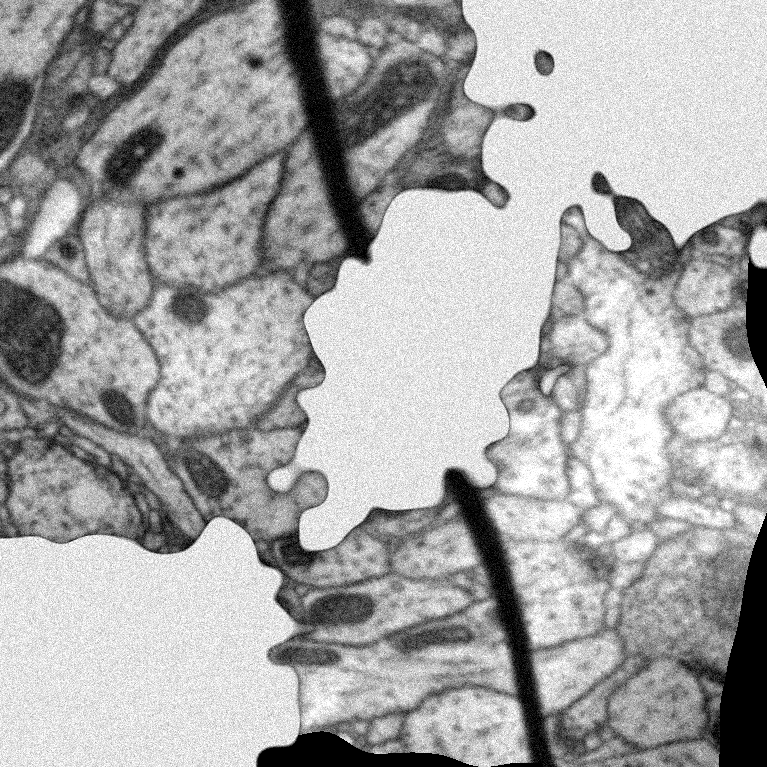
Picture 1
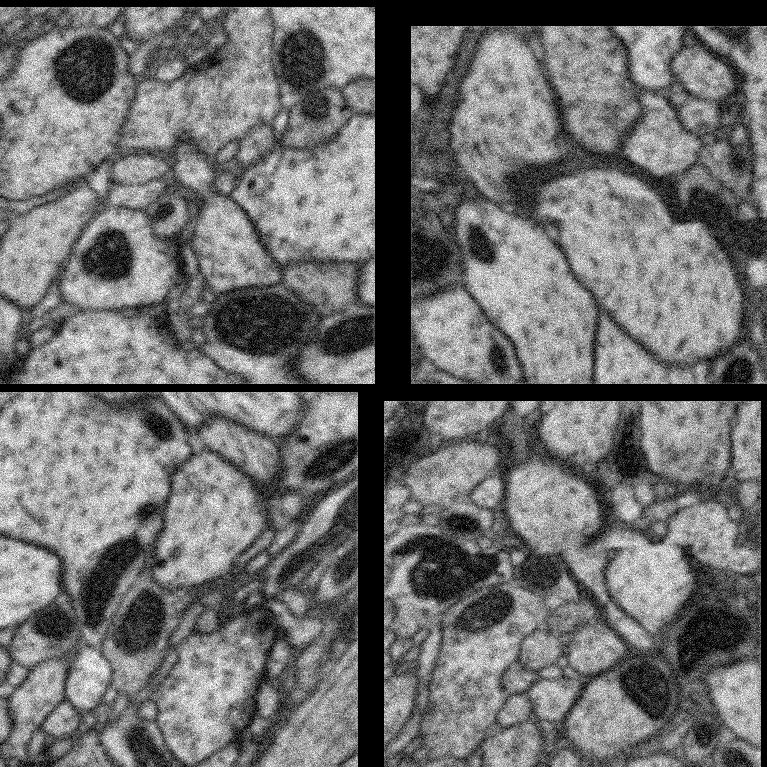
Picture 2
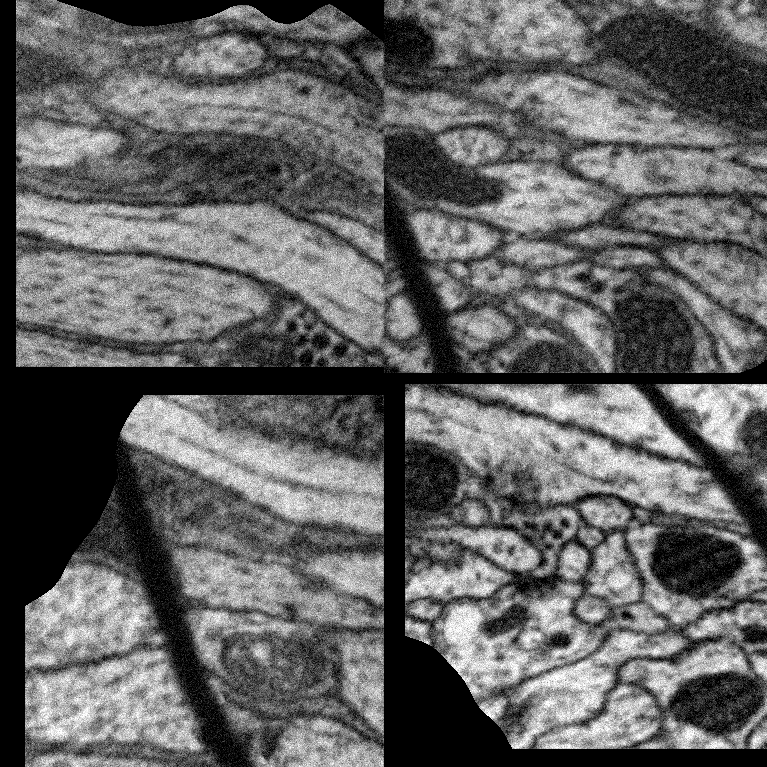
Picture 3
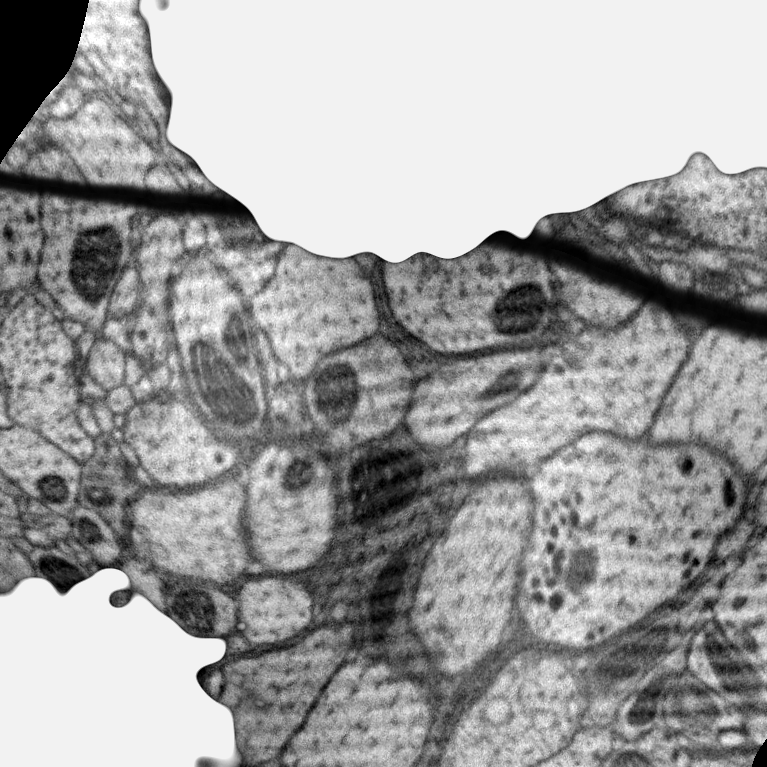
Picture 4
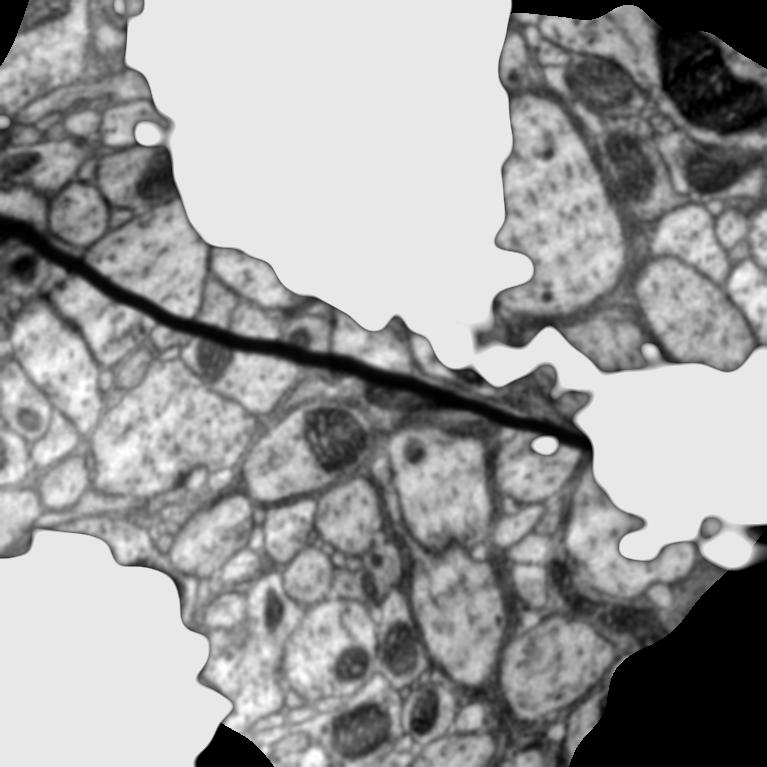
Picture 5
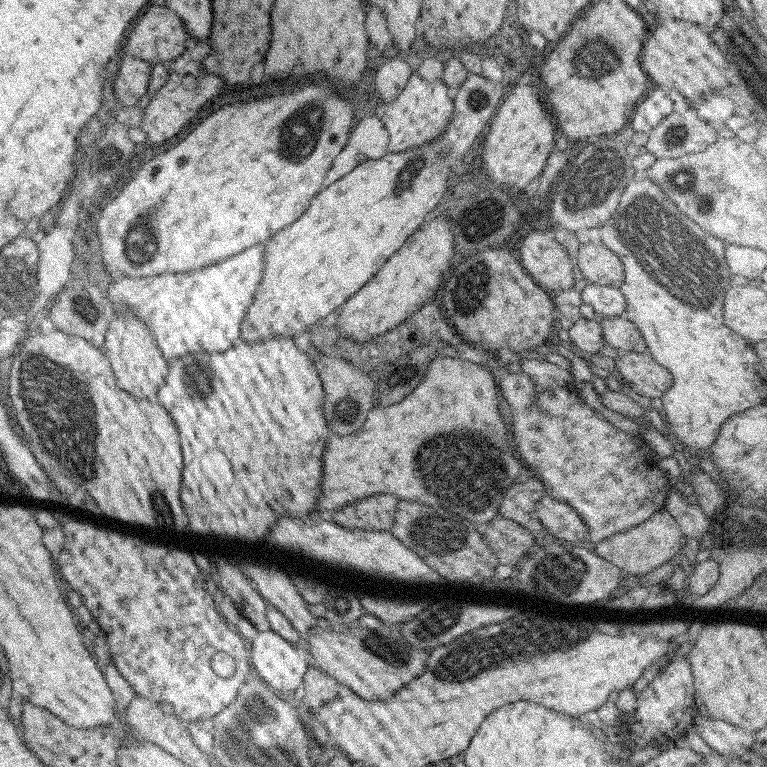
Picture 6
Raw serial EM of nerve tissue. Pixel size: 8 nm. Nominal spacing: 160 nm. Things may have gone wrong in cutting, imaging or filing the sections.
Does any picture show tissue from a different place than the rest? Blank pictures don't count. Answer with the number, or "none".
3

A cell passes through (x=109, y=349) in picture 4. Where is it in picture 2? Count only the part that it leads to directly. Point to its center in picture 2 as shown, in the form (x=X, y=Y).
(x=543, y=649)

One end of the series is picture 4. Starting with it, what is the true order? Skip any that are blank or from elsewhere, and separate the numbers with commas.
4, 5, 2, 6, 1

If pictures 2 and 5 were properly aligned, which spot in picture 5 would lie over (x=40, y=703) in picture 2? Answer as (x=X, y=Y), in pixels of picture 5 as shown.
(x=85, y=146)

